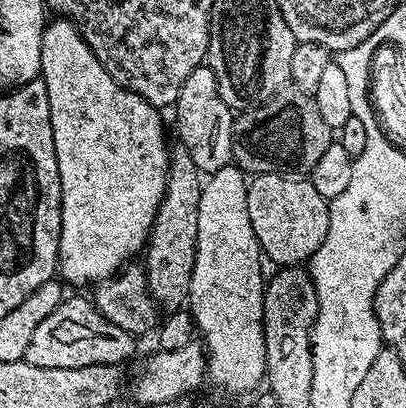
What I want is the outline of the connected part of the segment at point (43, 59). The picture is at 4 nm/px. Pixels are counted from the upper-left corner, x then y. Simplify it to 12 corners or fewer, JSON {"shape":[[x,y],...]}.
{"shape":[[65,17],[42,28],[57,274],[145,248],[171,148]]}

